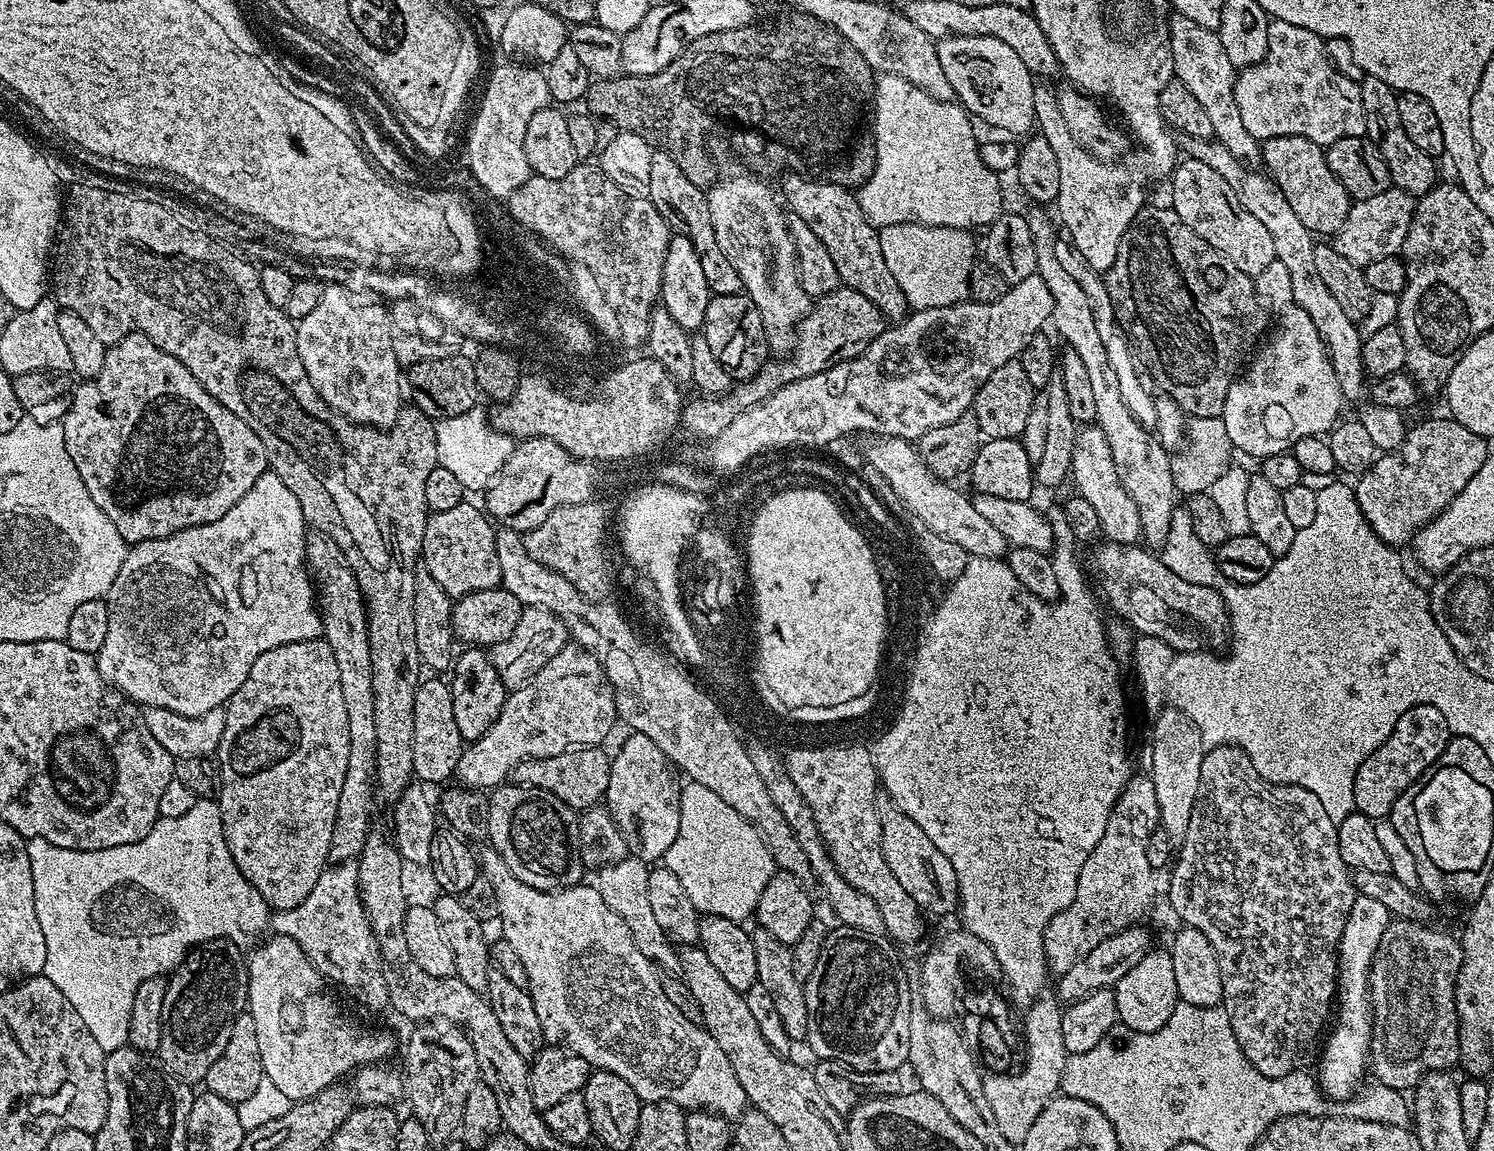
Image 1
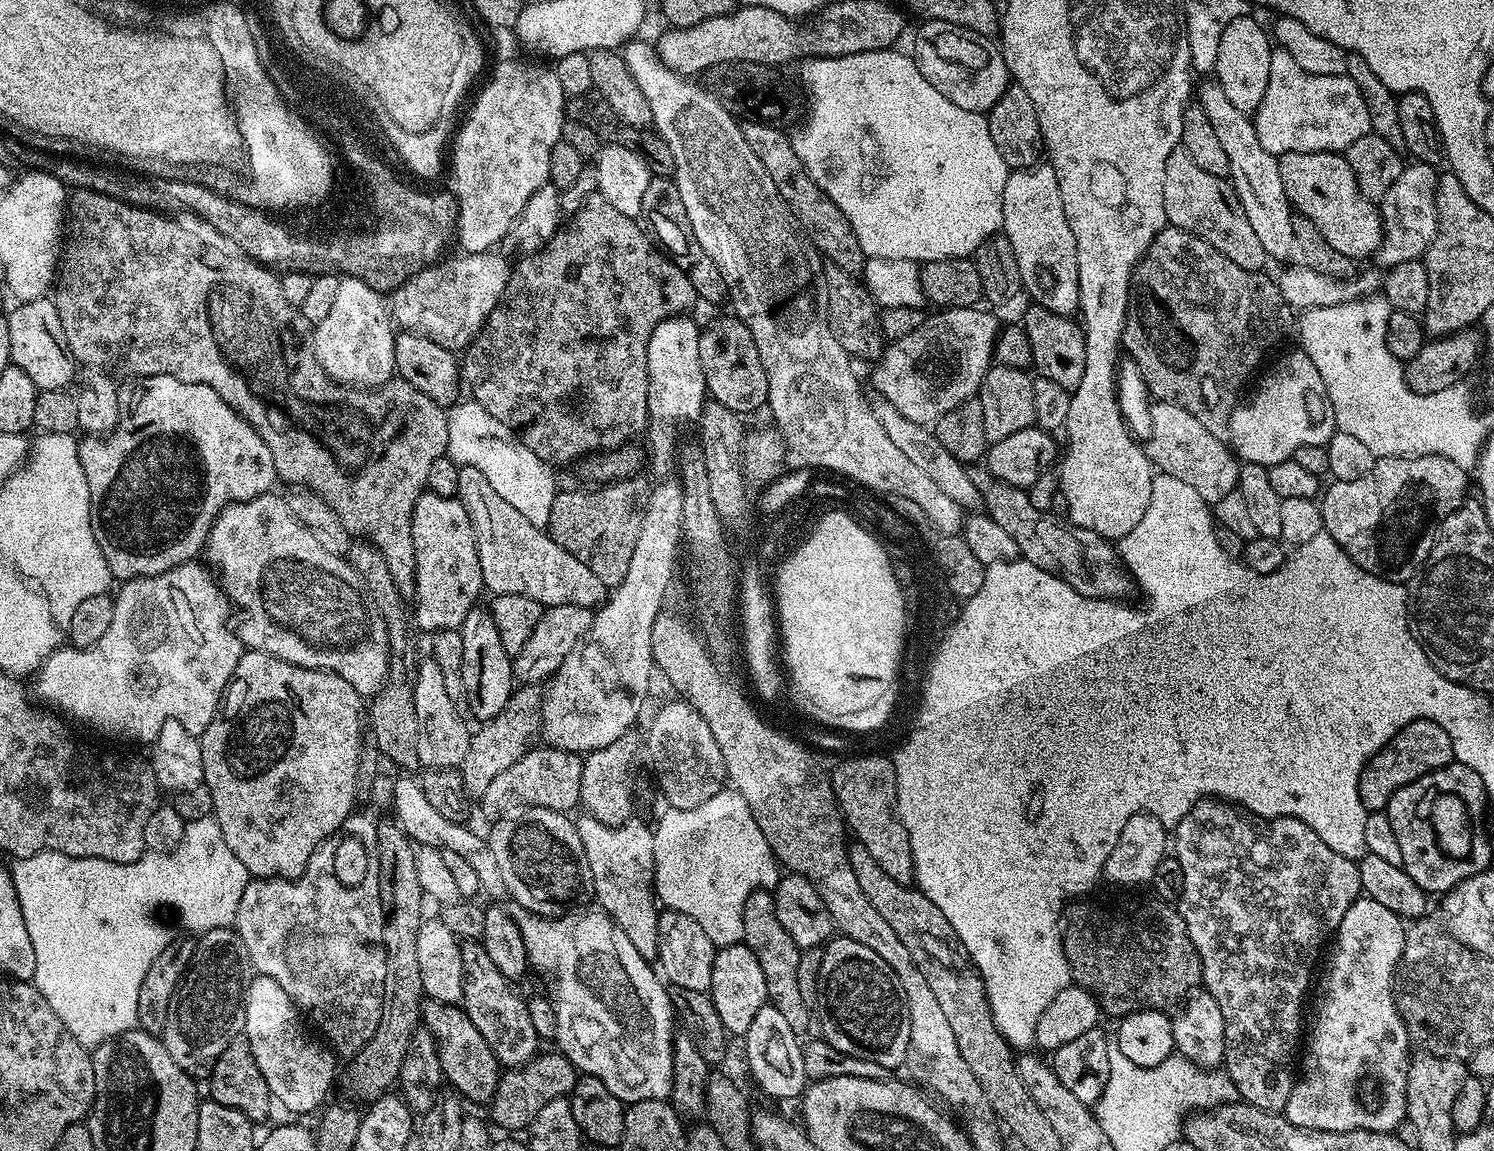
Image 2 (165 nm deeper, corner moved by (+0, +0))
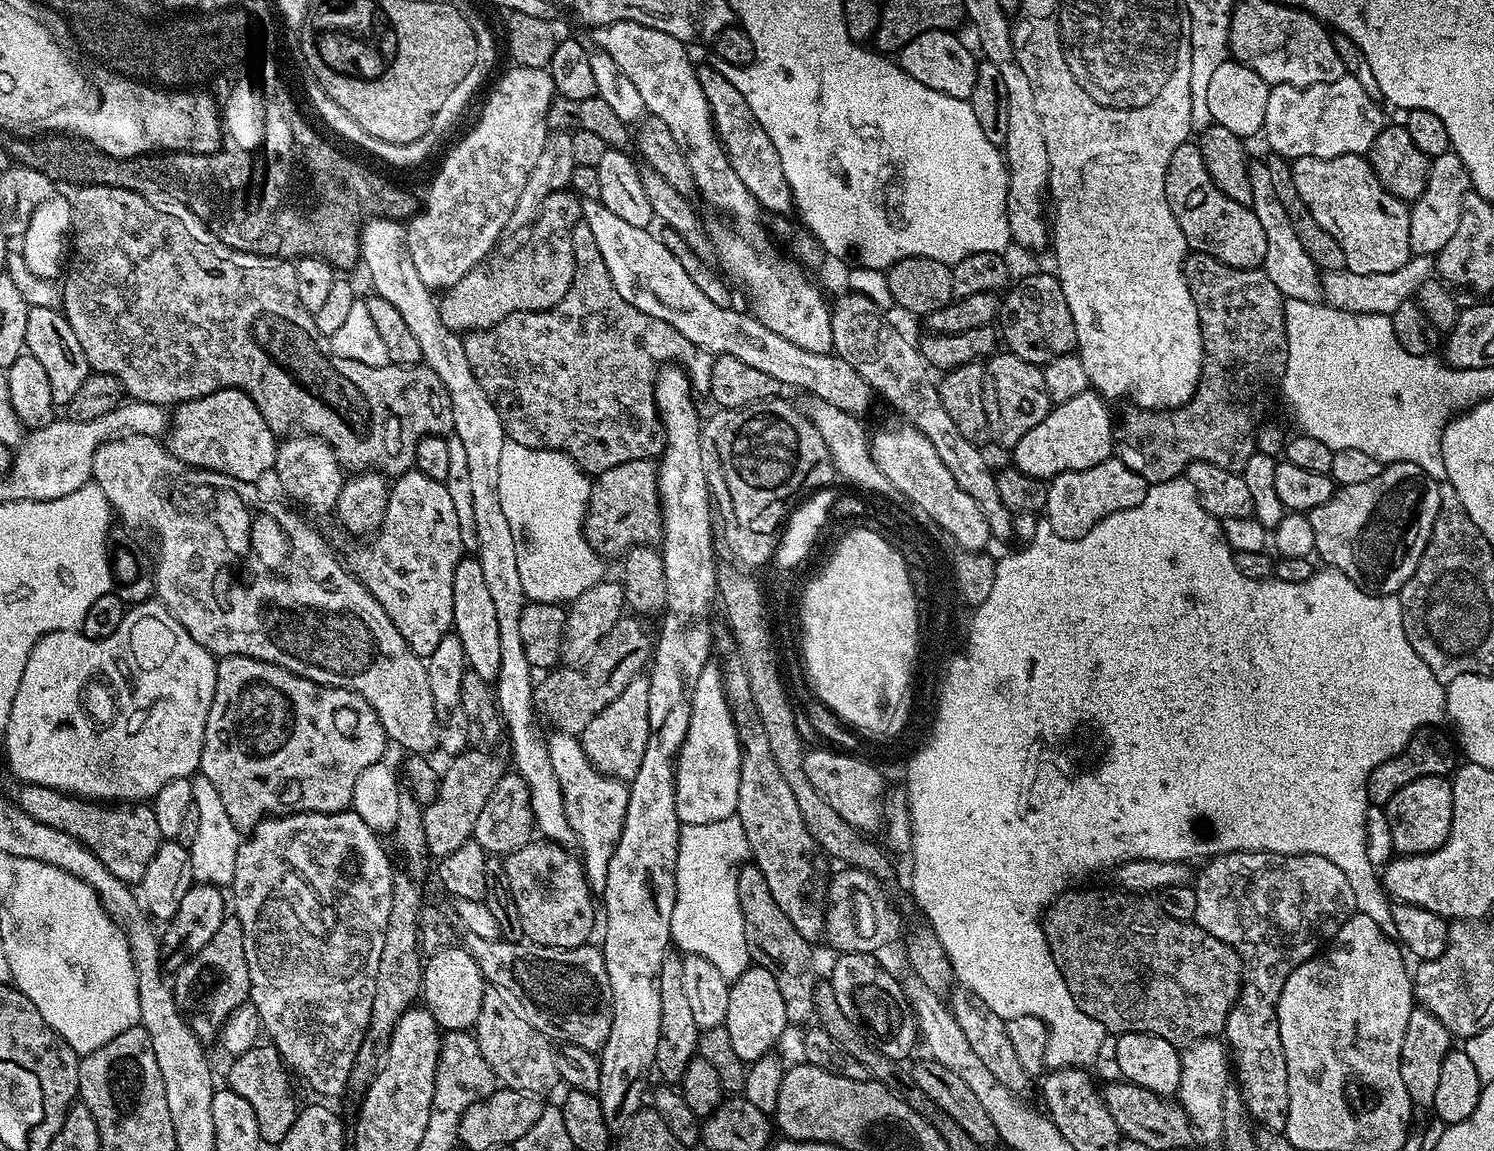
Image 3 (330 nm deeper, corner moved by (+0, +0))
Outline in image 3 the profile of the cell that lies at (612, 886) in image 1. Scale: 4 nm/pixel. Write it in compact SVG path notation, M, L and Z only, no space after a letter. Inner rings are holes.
M553 731L551 735L552 737L547 737L546 743L550 766L554 766L554 774L558 774L558 786L564 795L566 822L570 822L574 844L580 847L578 856L582 861L588 887L593 893L602 894L606 890L606 872L610 870L610 858L614 858L616 843L622 834L626 818L628 784L597 770L582 750L577 737L558 731Z

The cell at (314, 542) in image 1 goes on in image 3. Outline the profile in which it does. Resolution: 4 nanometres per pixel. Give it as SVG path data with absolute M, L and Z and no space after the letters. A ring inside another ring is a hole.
M292 434L279 441L276 450L274 477L280 488L292 500L297 500L312 512L335 513L338 494L346 479L345 469L341 468L334 450L322 438L307 434Z

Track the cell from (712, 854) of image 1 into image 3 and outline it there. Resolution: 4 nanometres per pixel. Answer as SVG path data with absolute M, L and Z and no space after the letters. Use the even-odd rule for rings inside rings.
M736 816L722 818L722 822L685 824L681 827L676 863L676 901L670 918L672 944L681 953L706 958L706 962L710 962L729 982L737 980L750 967L746 926L742 926L742 910L736 889L736 873L749 856L746 830L742 830L742 822Z

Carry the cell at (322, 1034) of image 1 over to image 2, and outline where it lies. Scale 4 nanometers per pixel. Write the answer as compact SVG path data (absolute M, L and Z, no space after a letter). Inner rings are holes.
M256 974L249 979L243 1035L250 1042L250 1050L254 1050L254 1062L258 1062L258 1070L262 1070L262 1078L266 1078L277 1105L285 1104L292 1112L315 1113L329 1099L336 1064L331 1051L323 1052L304 1033L300 1019L296 1003L272 976Z

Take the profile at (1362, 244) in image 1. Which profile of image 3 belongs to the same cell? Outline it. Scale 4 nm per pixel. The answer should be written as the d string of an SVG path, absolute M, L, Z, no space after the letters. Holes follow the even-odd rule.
M1449 151L1435 157L1428 165L1428 181L1417 200L1410 204L1410 246L1413 256L1435 257L1448 247L1450 238L1458 230L1463 214L1463 196L1470 190L1468 171L1462 166L1462 158Z

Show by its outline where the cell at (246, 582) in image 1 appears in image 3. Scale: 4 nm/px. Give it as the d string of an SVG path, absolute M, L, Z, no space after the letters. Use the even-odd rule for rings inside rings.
M149 598L143 604L129 607L122 618L122 626L110 634L110 638L91 640L79 631L51 632L40 638L30 650L30 658L26 662L26 670L22 670L22 682L18 686L18 694L14 694L14 702L10 706L10 718L6 730L2 733L4 740L4 756L8 759L8 768L20 779L21 785L37 784L53 788L56 792L66 792L69 796L78 796L89 802L119 802L131 806L151 801L171 780L183 780L197 775L202 754L202 742L206 734L206 718L210 714L210 706L214 702L214 686L216 685L217 657L208 652L166 610L166 606Z

